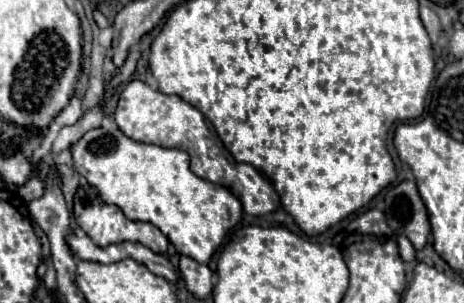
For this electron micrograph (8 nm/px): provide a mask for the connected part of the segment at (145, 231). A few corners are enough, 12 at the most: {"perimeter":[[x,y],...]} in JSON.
{"perimeter":[[93,186],[75,194],[75,222],[97,246],[139,242],[157,254],[169,240],[105,204]]}

